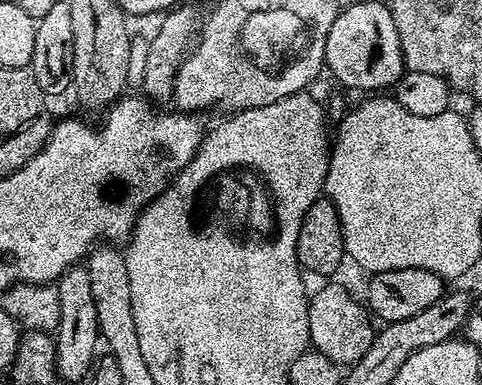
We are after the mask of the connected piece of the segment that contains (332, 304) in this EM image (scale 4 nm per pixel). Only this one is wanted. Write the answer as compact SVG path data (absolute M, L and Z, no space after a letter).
M332 283L321 284L324 286L317 293L313 292L308 302L308 339L311 348L328 357L335 366L351 367L358 359L362 359L362 355L366 355L366 351L370 351L370 343L374 336L373 318L365 302L361 298L359 301L346 286L328 284Z

